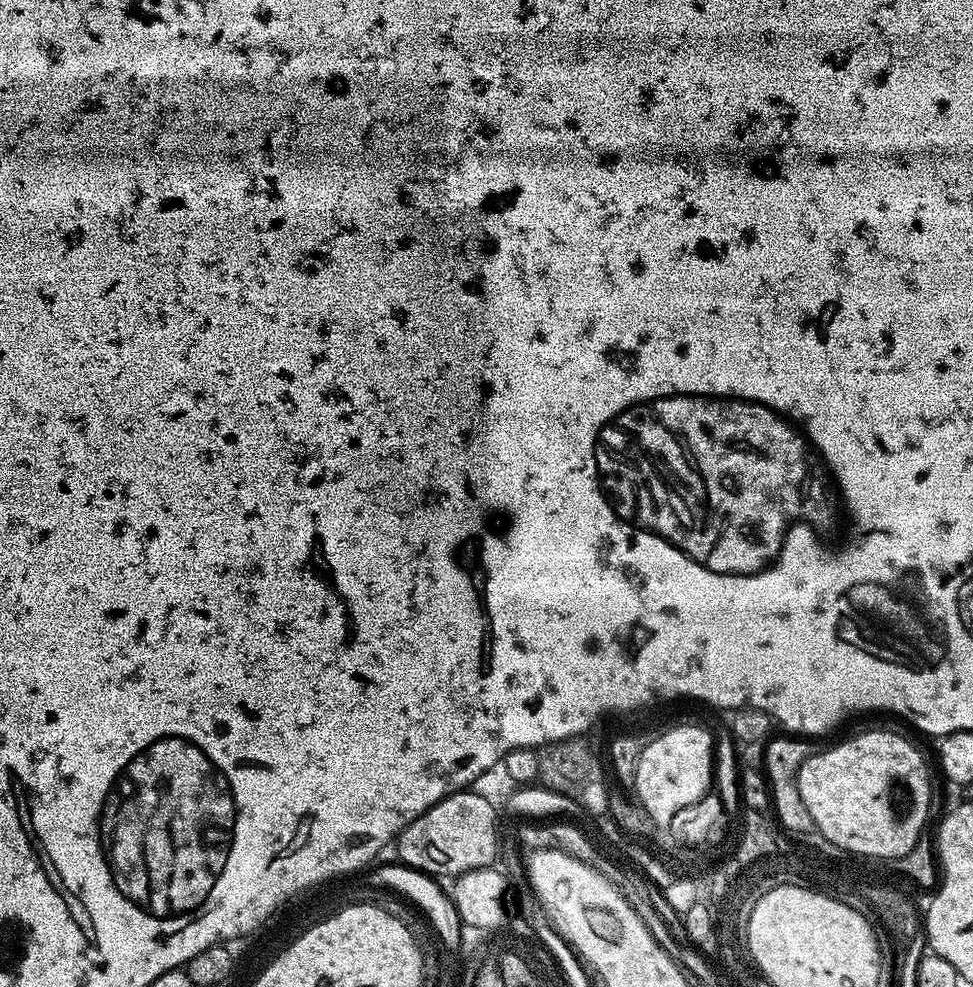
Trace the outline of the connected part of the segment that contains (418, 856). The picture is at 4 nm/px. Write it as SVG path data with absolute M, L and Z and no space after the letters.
M471 790L447 796L405 826L395 845L399 863L436 878L455 878L470 870L495 865L498 860L496 814L497 809L490 802Z

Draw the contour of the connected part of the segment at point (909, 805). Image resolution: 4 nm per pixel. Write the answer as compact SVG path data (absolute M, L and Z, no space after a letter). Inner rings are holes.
M860 732L857 736L826 749L825 752L813 751L798 774L798 790L802 794L802 802L806 802L806 810L810 810L815 831L832 836L832 841L836 844L848 844L849 850L872 852L878 858L898 859L915 846L920 834L925 831L924 823L928 820L928 807L932 804L932 780L928 777L928 764L924 761L924 756L906 737L899 736L896 732Z

